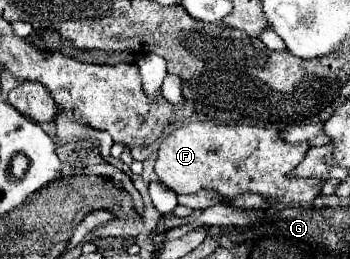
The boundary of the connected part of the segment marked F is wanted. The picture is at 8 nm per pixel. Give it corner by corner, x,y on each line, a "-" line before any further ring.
211,121
185,123
163,139
155,161
155,173
159,181
177,195
209,189
231,199
245,191
253,191
273,203
279,203
285,197
287,203
309,203
319,195
323,181
291,175
291,171
303,161
307,149
309,145
305,143
291,145
283,141
281,133
273,128
217,125

